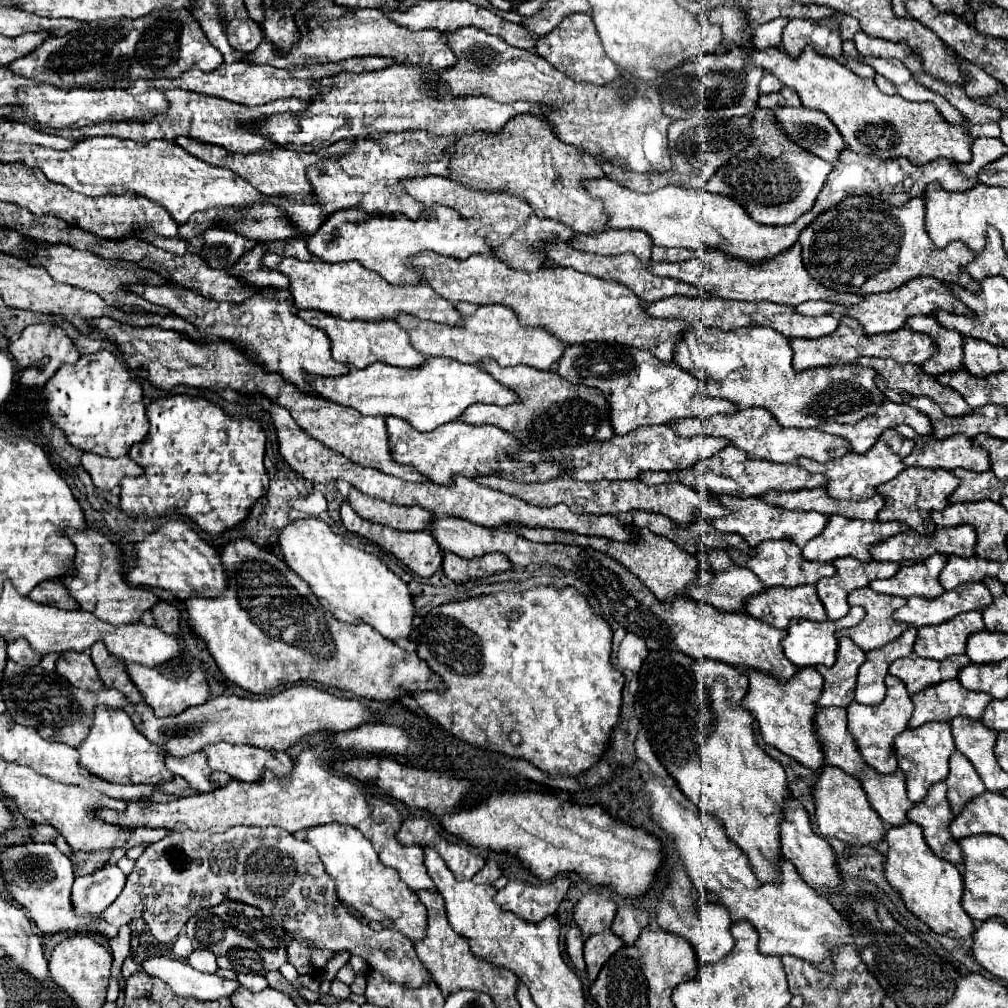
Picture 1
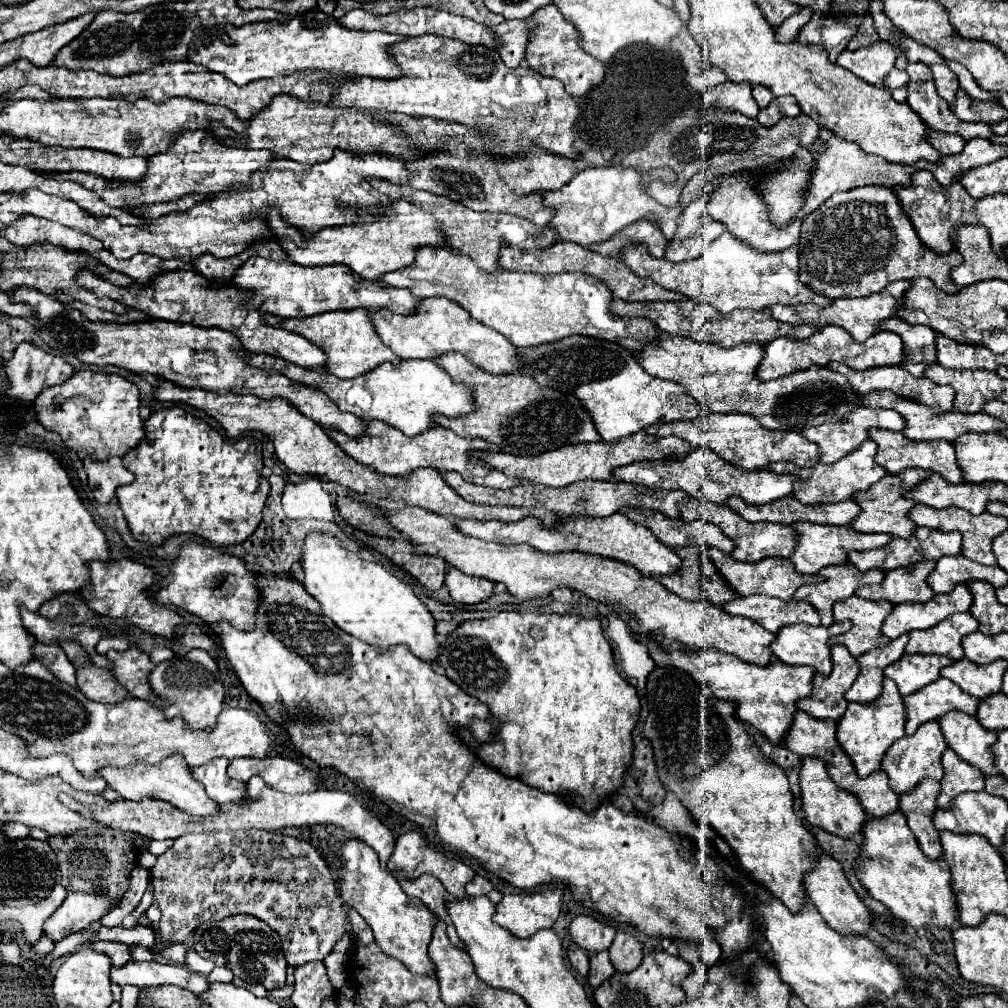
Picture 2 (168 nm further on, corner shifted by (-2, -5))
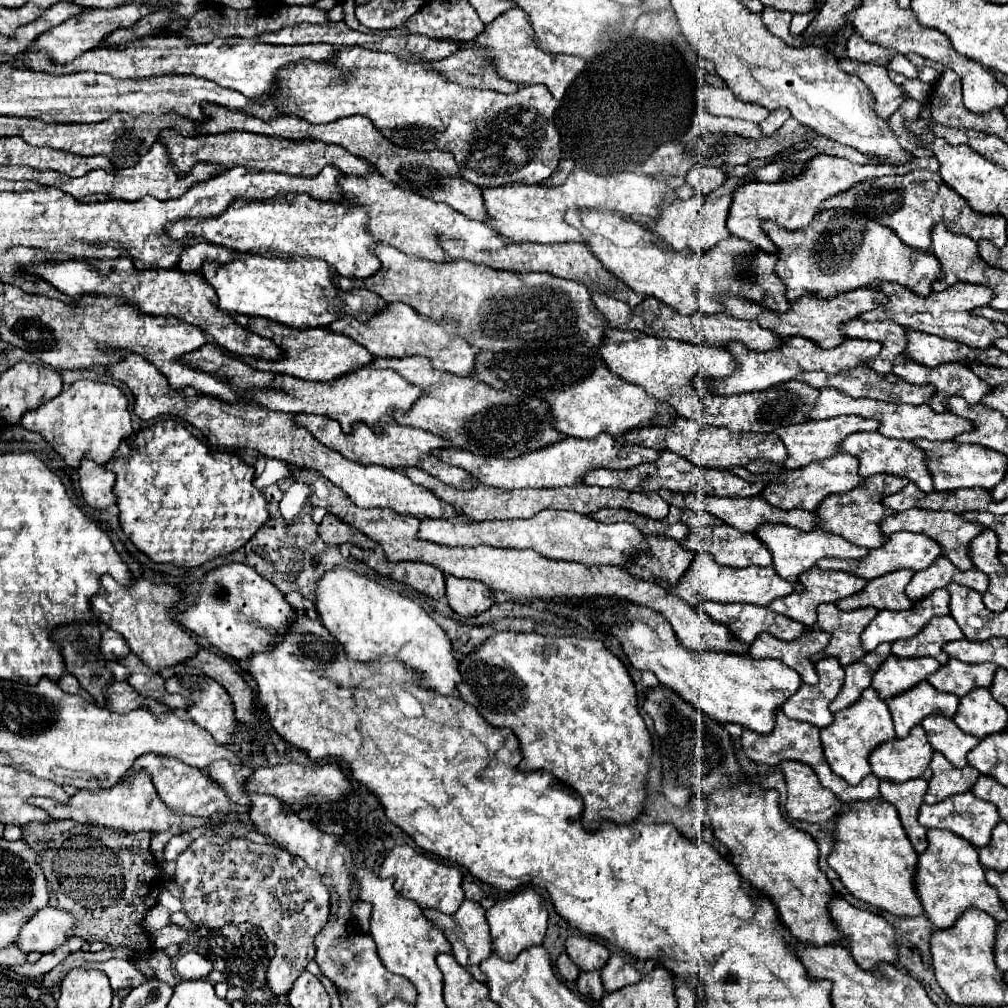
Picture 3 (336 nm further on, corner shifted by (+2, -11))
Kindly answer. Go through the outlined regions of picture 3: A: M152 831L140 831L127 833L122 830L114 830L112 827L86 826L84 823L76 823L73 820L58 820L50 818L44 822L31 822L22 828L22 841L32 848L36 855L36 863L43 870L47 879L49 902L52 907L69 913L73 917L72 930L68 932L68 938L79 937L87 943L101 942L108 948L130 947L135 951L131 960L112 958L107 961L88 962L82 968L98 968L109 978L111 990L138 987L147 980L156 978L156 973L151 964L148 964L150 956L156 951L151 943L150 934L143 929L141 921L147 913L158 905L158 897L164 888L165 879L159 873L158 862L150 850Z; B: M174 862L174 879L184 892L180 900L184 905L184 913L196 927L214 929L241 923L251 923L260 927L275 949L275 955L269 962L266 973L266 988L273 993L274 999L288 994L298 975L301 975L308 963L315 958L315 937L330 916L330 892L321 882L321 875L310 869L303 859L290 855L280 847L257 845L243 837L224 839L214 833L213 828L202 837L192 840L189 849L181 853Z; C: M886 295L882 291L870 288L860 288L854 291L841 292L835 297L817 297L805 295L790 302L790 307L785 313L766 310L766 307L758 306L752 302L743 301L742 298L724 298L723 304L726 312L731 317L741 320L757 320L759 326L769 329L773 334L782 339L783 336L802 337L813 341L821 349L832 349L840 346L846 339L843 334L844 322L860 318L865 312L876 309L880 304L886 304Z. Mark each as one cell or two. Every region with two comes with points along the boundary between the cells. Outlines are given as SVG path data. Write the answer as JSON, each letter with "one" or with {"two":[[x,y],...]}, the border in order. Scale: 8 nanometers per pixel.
{"A":{"two":[[131,960],[133,965],[148,979]]},"B":"one","C":"one"}

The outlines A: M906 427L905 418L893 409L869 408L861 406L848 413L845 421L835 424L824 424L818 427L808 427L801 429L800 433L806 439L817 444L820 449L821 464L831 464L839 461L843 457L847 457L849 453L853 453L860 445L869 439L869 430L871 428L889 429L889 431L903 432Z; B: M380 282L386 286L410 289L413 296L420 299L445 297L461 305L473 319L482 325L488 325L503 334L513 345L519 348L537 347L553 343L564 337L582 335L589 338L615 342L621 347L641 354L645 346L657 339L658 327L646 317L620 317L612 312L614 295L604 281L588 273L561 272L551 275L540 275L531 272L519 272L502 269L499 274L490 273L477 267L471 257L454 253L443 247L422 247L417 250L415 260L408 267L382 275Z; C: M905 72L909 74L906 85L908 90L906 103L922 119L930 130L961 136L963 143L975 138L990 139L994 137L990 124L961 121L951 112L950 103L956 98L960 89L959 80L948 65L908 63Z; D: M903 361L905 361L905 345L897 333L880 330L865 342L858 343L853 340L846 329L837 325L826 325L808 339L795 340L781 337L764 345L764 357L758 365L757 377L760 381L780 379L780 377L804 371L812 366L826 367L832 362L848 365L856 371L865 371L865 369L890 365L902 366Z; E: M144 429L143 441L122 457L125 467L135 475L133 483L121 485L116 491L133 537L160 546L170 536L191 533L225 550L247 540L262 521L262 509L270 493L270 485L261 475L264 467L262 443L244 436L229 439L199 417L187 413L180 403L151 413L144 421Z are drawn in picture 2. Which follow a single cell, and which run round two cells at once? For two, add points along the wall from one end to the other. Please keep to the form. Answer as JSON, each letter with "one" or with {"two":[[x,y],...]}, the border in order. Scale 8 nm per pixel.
{"A":"one","B":"one","C":{"two":[[930,66],[929,69],[936,92],[949,104]]},"D":"one","E":"one"}

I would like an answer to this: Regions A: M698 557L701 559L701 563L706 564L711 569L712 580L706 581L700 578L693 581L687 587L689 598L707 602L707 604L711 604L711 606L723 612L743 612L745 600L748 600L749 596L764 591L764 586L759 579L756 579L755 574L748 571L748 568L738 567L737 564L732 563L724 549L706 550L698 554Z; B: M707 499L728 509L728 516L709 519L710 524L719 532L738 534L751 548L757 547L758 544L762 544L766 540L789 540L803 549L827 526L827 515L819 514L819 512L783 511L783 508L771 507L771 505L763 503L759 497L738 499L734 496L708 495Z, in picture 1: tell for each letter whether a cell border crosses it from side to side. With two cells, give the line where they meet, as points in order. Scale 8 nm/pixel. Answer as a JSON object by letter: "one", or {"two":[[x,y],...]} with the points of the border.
{"A":"one","B":"one"}

